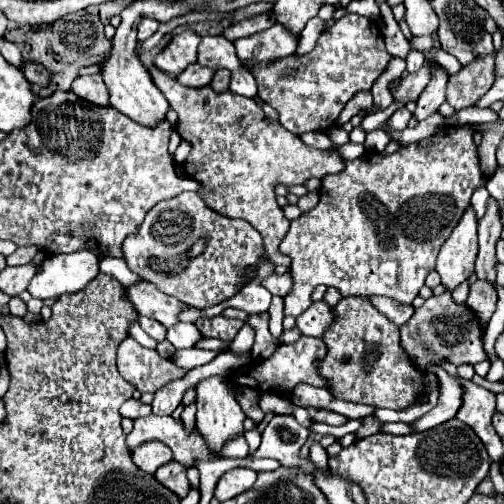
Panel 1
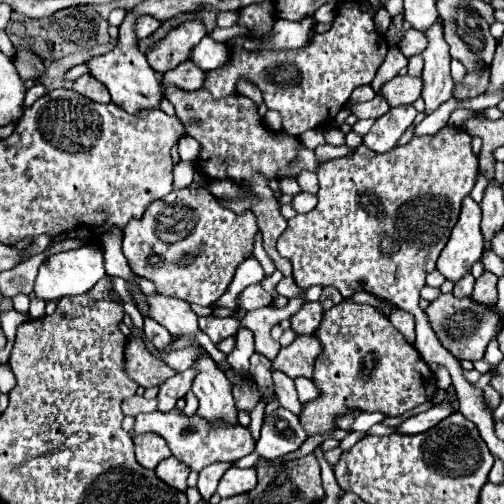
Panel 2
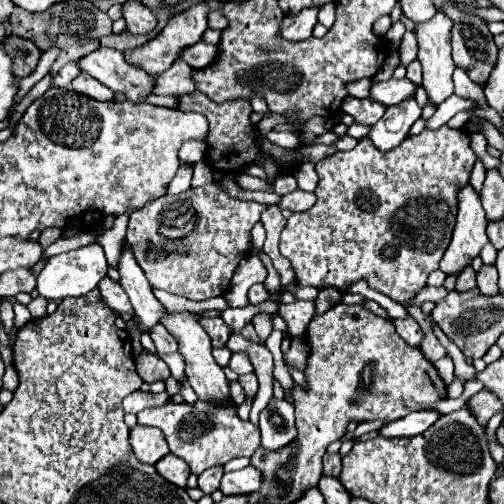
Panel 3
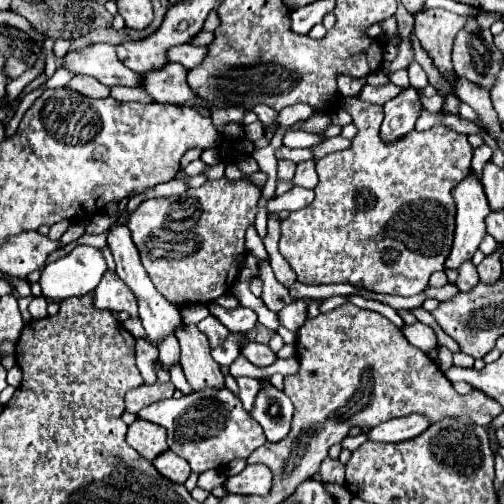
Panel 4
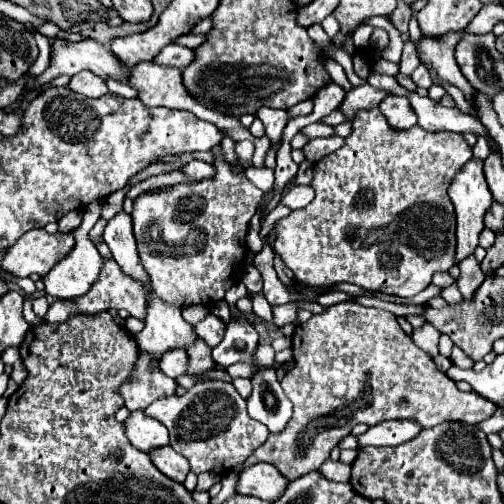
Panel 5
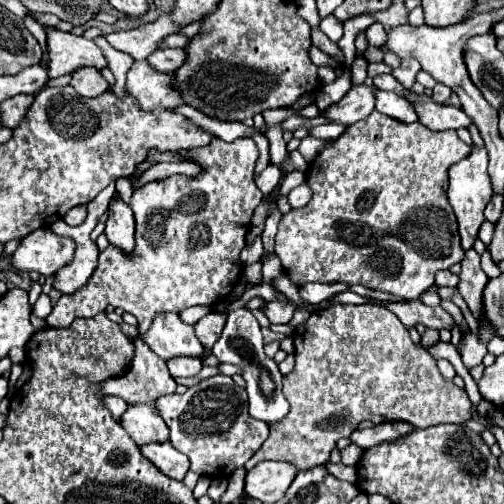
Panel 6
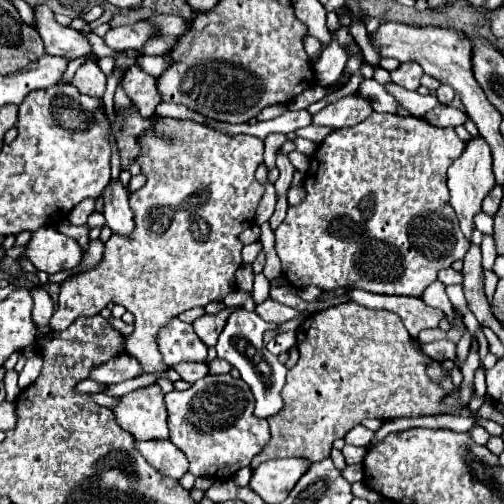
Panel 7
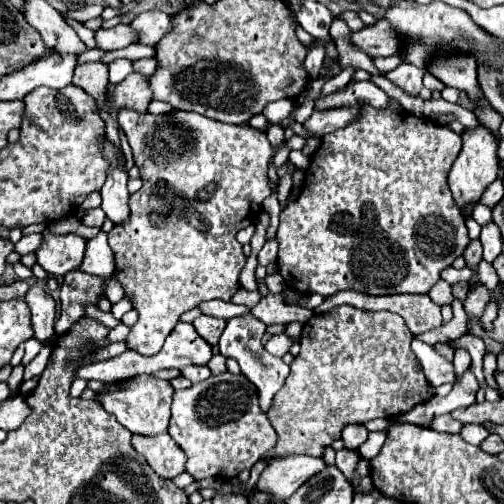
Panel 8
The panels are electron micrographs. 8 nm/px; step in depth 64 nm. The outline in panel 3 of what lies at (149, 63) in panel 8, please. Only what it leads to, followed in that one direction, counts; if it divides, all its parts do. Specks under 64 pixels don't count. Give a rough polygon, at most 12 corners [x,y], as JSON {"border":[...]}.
{"border":[[198,42],[180,52],[194,70],[216,58],[216,46]]}

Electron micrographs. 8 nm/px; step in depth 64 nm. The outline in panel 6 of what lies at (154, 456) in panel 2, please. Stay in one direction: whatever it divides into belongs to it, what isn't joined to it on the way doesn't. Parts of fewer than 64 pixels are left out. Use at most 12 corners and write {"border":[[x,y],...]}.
{"border":[[156,400],[128,404],[120,424],[138,446],[168,440]]}

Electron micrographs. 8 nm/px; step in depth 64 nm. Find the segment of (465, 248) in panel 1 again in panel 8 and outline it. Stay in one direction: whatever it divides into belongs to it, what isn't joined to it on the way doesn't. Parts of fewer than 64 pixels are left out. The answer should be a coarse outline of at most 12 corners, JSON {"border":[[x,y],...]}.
{"border":[[482,124],[462,132],[448,184],[464,210],[498,174],[498,140]]}

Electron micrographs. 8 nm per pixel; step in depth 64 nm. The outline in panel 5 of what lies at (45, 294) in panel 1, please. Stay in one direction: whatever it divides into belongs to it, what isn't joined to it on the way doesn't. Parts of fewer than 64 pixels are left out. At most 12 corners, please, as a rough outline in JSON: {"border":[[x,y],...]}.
{"border":[[104,198],[86,206],[72,230],[74,250],[56,264],[44,286],[50,296],[88,292],[102,256],[88,232],[98,222]]}

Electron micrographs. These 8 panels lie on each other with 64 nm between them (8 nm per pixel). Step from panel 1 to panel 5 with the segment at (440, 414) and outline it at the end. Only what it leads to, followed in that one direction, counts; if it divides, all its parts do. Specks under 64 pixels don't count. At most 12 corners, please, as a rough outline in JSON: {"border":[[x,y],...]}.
{"border":[[388,420],[358,436],[364,446],[396,446],[412,440],[420,424]]}

